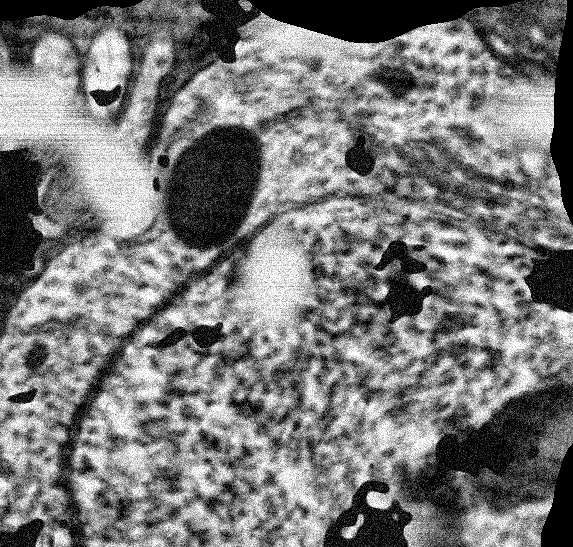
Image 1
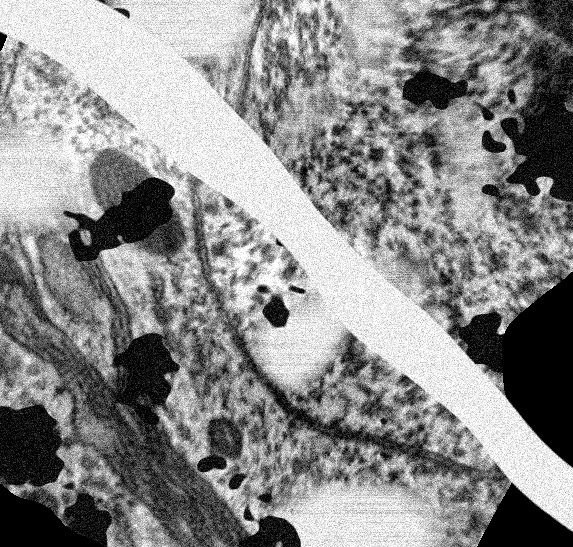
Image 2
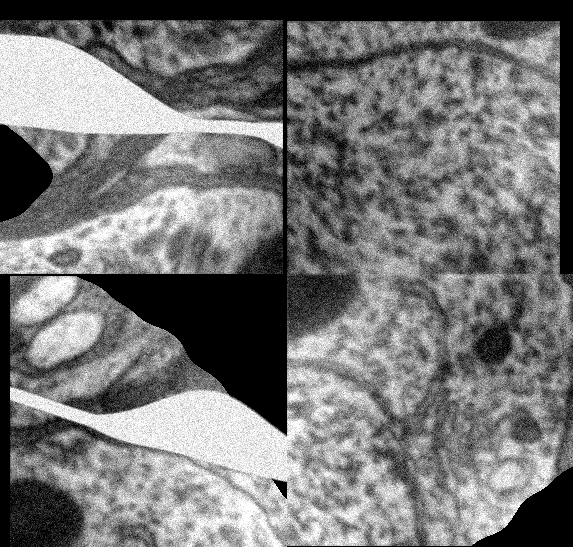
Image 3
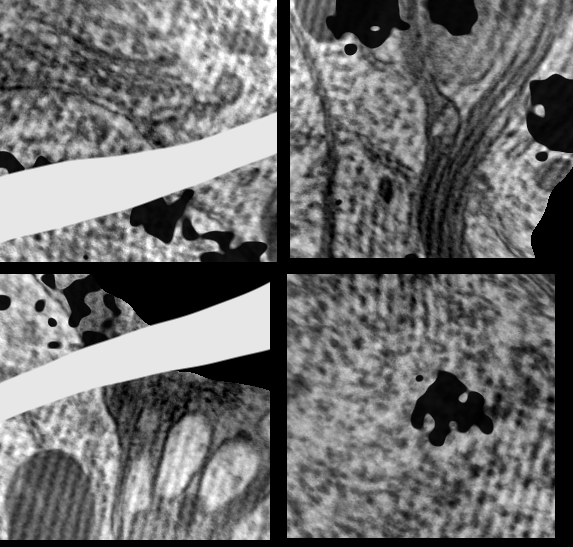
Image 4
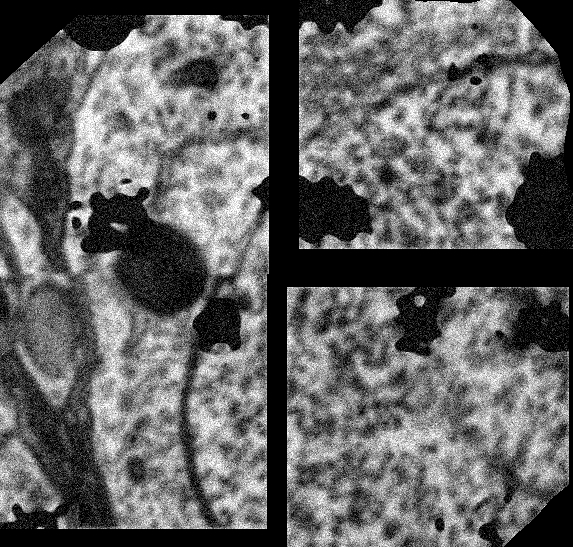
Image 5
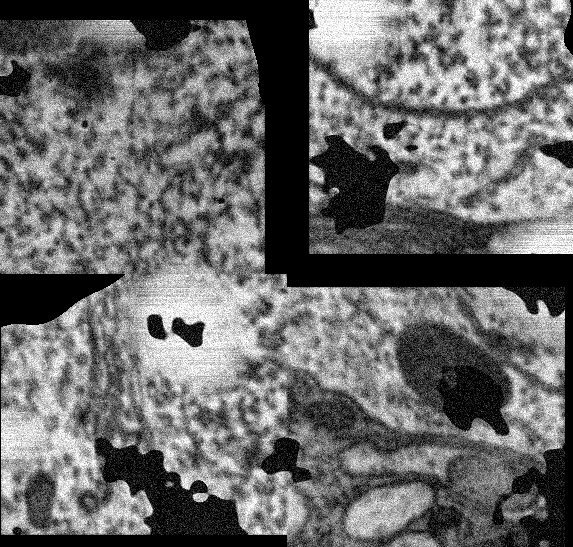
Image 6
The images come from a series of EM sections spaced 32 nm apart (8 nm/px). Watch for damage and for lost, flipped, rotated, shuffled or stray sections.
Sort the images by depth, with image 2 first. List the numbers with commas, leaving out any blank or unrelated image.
2, 3, 5, 1, 6, 4

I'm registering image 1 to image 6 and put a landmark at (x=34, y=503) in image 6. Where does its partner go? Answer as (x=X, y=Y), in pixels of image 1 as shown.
(x=392, y=73)

